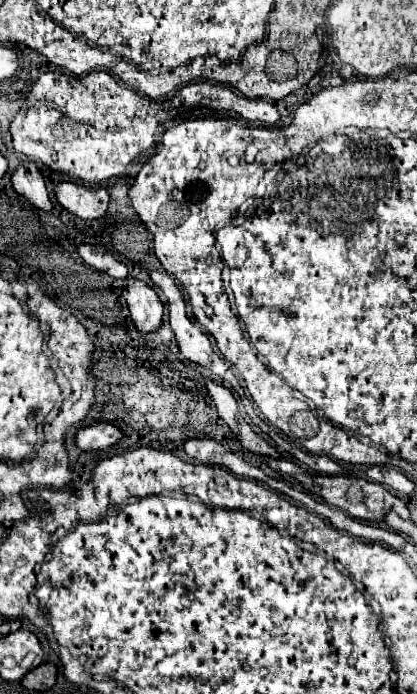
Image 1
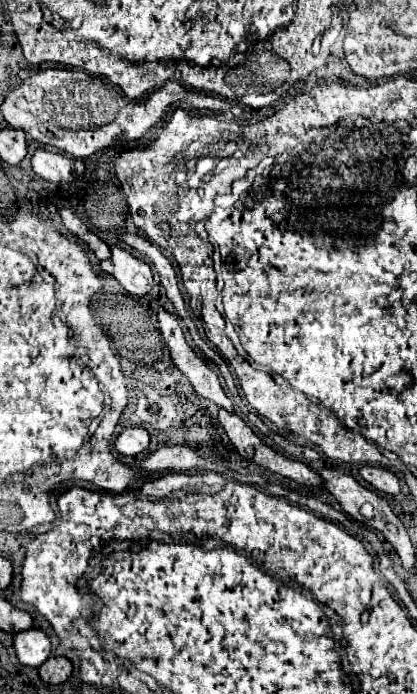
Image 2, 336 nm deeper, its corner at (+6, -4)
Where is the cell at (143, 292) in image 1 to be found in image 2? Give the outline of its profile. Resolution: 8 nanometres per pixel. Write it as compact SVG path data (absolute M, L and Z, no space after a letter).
M111 247L111 259L101 263L101 269L113 275L121 287L137 297L145 297L153 289L153 273L147 263L135 259L121 247Z

